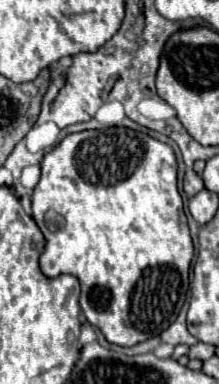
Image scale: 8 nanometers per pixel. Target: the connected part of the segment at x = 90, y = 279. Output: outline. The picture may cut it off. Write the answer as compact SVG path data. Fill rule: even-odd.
M109 127L109 129L99 129L99 131L69 133L49 153L43 155L41 179L39 179L37 187L33 189L31 201L33 201L33 219L47 239L45 251L39 259L41 271L47 277L57 277L61 273L69 273L81 281L81 311L87 317L87 321L105 335L105 339L109 343L123 345L123 347L137 345L141 341L147 341L155 335L159 335L159 331L165 331L177 319L181 305L185 301L185 295L187 295L187 287L189 287L189 267L191 267L191 259L193 259L193 243L191 243L183 201L177 191L177 161L175 161L175 153L173 153L171 145L149 137L147 133L139 133L139 131L133 131L127 127Z

